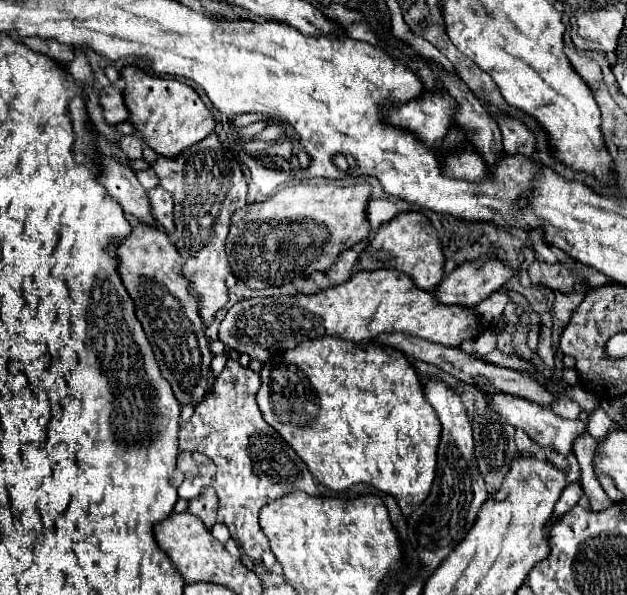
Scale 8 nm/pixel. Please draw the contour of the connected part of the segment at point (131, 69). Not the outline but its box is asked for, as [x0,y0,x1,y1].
[121,65,215,155]

